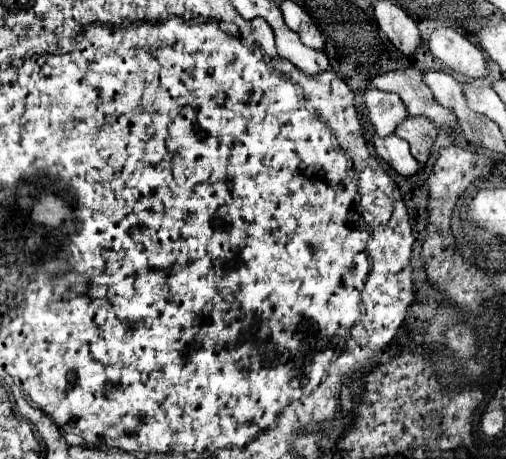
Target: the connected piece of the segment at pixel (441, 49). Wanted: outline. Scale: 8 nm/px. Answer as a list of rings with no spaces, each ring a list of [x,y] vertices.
[[[440,26],[432,30],[428,38],[428,48],[448,68],[460,70],[468,78],[482,78],[488,74],[484,52],[474,46],[468,36],[460,34],[454,28]]]

